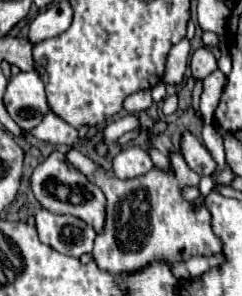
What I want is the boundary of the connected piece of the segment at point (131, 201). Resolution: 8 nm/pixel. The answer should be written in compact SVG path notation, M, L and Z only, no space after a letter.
M171 154L169 160L175 170L173 174L153 168L149 174L119 180L105 170L105 188L101 190L107 198L107 220L105 230L95 238L93 248L93 258L101 270L117 276L141 270L153 260L165 260L173 266L177 260L221 252L221 240L211 230L207 208L193 210L191 204L181 198L183 188L198 187L200 176L187 166L181 154Z

